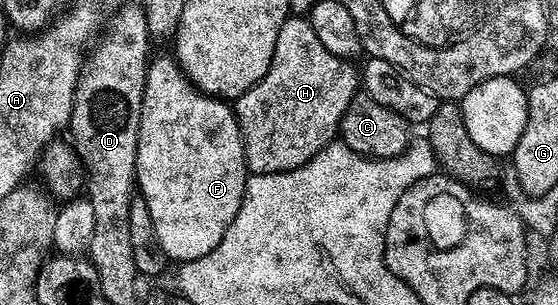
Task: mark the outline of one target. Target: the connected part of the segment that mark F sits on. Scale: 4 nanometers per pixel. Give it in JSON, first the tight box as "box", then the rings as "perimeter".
{"box":[135,56,248,263],"perimeter":[[[174,56],[159,57],[156,61],[154,58],[147,67],[145,95],[141,103],[135,180],[138,194],[148,201],[157,243],[164,254],[170,260],[172,257],[175,263],[196,261],[201,255],[209,255],[209,251],[221,243],[225,231],[229,231],[229,223],[237,219],[248,176],[243,136],[234,108],[226,100],[200,93],[179,68]]]}

